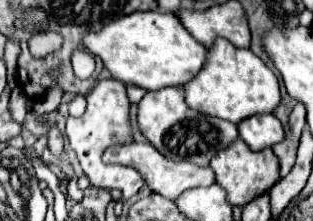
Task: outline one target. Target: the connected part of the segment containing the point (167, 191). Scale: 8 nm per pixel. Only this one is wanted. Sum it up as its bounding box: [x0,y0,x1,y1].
[105,142,215,200]

